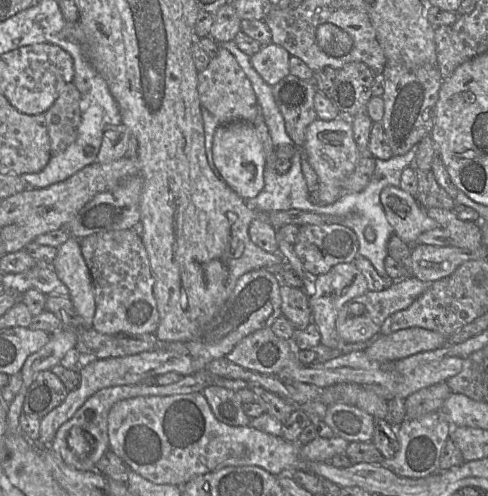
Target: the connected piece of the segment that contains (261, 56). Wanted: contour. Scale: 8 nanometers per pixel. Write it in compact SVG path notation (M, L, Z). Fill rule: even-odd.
M271 42L250 56L250 63L262 79L273 87L290 74L290 57L287 50Z

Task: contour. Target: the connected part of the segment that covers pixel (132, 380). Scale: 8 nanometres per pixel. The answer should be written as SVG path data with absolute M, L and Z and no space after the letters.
M257 269L245 273L237 280L233 291L214 319L205 327L205 332L199 338L186 342L186 350L156 350L131 356L84 361L84 366L76 369L81 377L79 387L69 391L66 399L59 406L40 419L38 446L49 446L60 426L70 420L85 401L97 391L120 385L151 383L155 377L168 372L176 372L182 376L194 374L205 369L212 360L225 357L249 334L263 328L270 328L281 315L280 280L277 274L271 269Z

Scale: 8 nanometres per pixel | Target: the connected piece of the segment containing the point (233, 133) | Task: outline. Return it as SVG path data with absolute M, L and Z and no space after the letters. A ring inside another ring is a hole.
M237 121L219 125L213 137L213 164L220 177L243 200L252 199L264 188L266 156L263 144L254 125Z

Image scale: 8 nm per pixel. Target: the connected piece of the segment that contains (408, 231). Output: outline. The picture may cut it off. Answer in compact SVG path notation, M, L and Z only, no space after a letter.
M386 186L380 193L380 202L394 234L410 246L417 244L421 233L438 227L414 196L400 187Z

